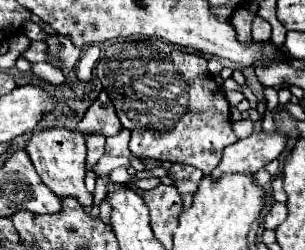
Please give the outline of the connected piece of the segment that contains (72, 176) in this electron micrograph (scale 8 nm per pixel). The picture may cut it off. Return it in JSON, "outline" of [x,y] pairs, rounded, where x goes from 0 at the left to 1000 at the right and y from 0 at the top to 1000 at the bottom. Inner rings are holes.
{"outline":[[[177,512],[177,520],[138,520],[105,544],[85,592],[105,656],[118,664],[131,712],[170,768],[197,792],[249,792],[275,832],[308,816],[302,768],[282,760],[275,712],[282,712],[282,576],[262,536],[230,528],[216,512]]]}

